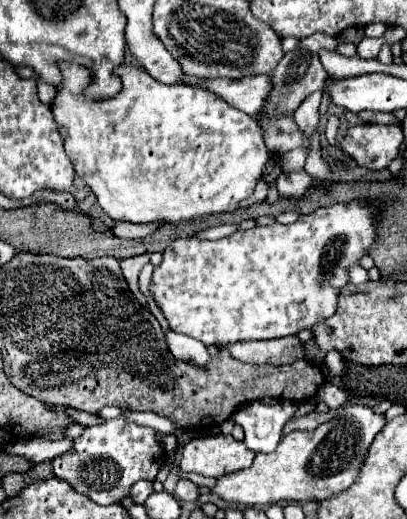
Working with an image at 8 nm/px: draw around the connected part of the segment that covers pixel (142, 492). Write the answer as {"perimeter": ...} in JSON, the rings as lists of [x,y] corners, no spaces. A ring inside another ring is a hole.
{"perimeter":[[[136,481],[132,491],[130,491],[130,497],[134,499],[134,503],[144,503],[148,499],[148,495],[154,493],[154,487],[152,487],[152,481]]]}

